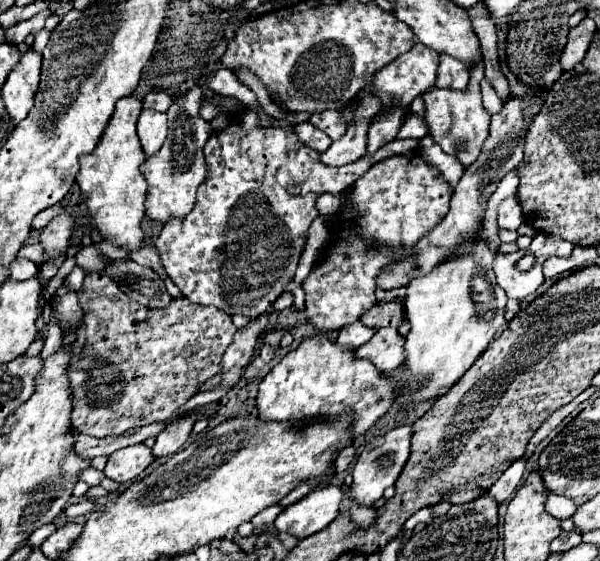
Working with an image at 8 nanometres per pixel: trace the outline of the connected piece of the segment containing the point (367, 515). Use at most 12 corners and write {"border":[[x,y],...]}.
{"border":[[352,505],[350,513],[358,527],[376,521],[376,509]]}

